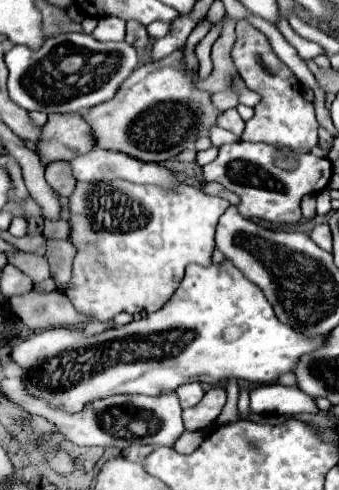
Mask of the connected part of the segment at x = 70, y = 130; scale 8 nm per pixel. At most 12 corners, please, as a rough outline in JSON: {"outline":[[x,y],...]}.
{"outline":[[49,114],[37,142],[43,166],[93,148],[79,114]]}

